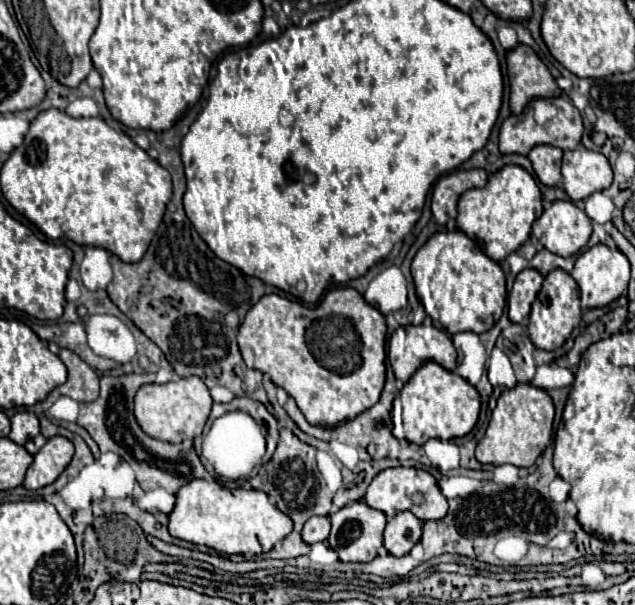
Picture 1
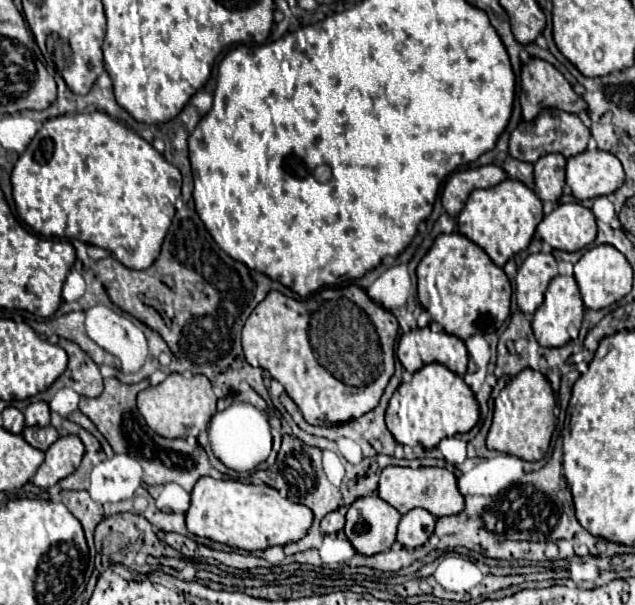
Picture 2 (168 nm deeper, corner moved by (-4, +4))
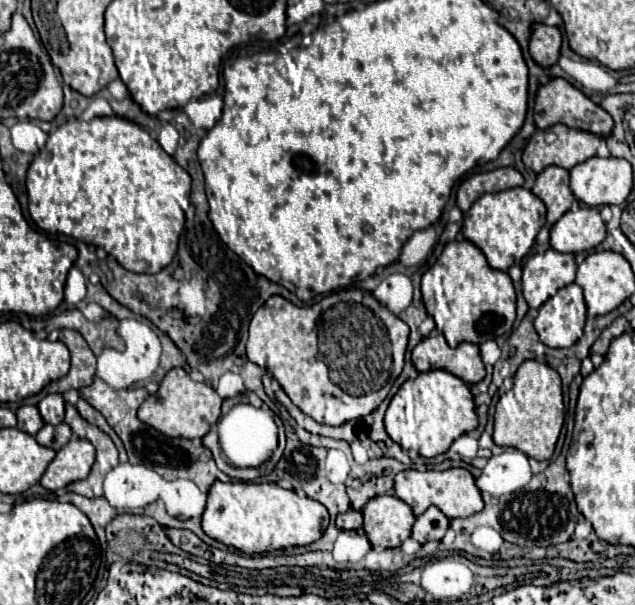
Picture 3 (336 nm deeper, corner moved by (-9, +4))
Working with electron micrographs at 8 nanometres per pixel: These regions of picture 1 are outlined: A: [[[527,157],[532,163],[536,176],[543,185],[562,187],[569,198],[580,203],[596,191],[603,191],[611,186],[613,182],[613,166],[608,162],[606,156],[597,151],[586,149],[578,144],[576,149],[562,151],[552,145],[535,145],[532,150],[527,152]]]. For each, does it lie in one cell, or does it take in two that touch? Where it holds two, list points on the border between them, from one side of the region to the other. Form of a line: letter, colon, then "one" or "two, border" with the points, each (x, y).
A: two, border (563, 152), (560, 162), (562, 186)

